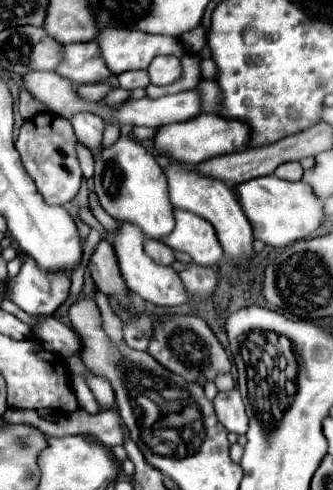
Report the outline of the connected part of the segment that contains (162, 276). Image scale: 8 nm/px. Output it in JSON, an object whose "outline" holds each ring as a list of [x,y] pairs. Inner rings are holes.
{"outline":[[[121,224],[117,236],[111,236],[107,232],[107,240],[113,244],[113,248],[117,252],[119,266],[123,270],[127,288],[133,294],[141,296],[145,302],[151,302],[155,306],[169,306],[169,308],[173,308],[173,306],[181,306],[181,304],[189,302],[191,294],[185,290],[179,274],[171,266],[159,266],[159,264],[155,264],[153,260],[147,258],[145,252],[141,252],[143,238],[145,238],[145,234],[141,230],[137,230],[137,226],[129,226],[129,224]]]}

